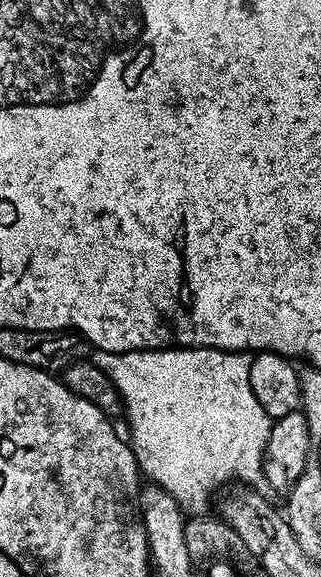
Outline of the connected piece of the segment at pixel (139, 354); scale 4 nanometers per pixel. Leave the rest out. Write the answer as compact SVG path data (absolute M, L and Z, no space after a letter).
M185 345L180 349L152 349L149 351L101 351L96 350L93 355L93 361L113 381L113 385L119 390L119 395L123 398L123 411L127 415L127 427L131 430L129 434L130 442L133 444L135 459L139 462L140 472L147 475L154 486L165 489L177 501L177 505L188 516L206 515L213 501L210 501L211 494L215 487L230 484L232 481L251 481L247 479L263 479L263 455L267 452L267 442L271 432L272 420L261 409L261 405L253 397L253 385L247 383L247 371L250 366L252 356L242 354L237 351L216 351L208 349L203 345Z

